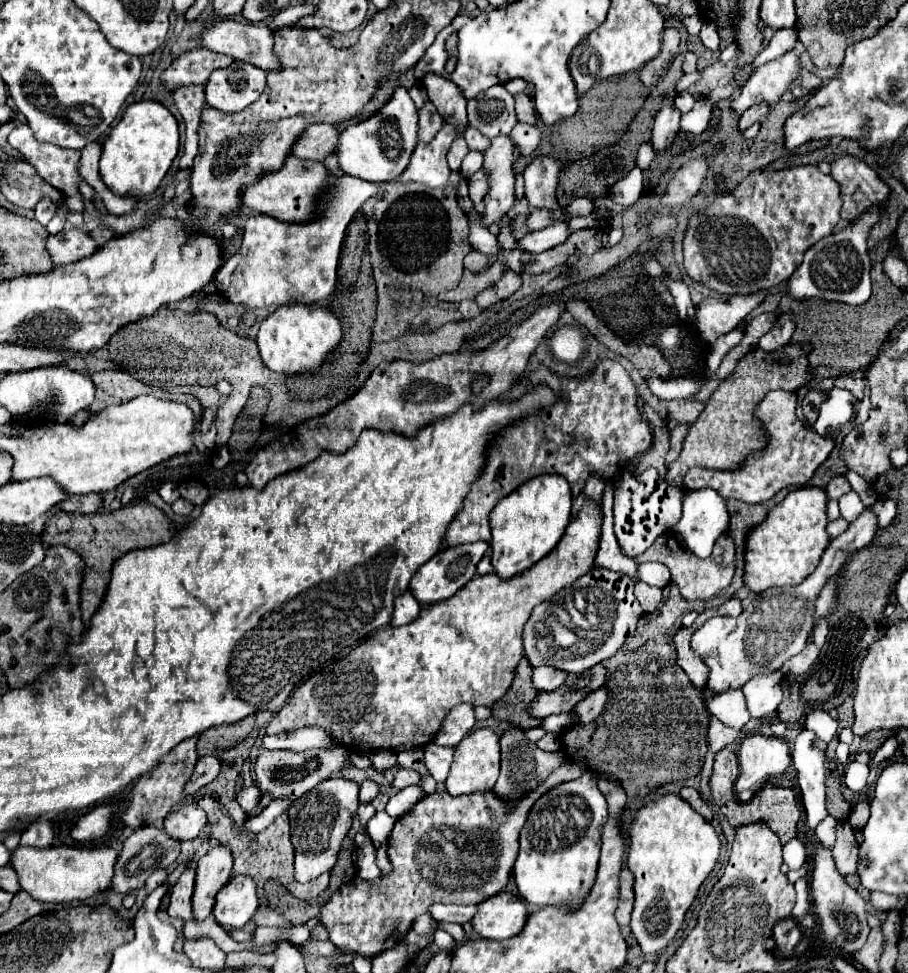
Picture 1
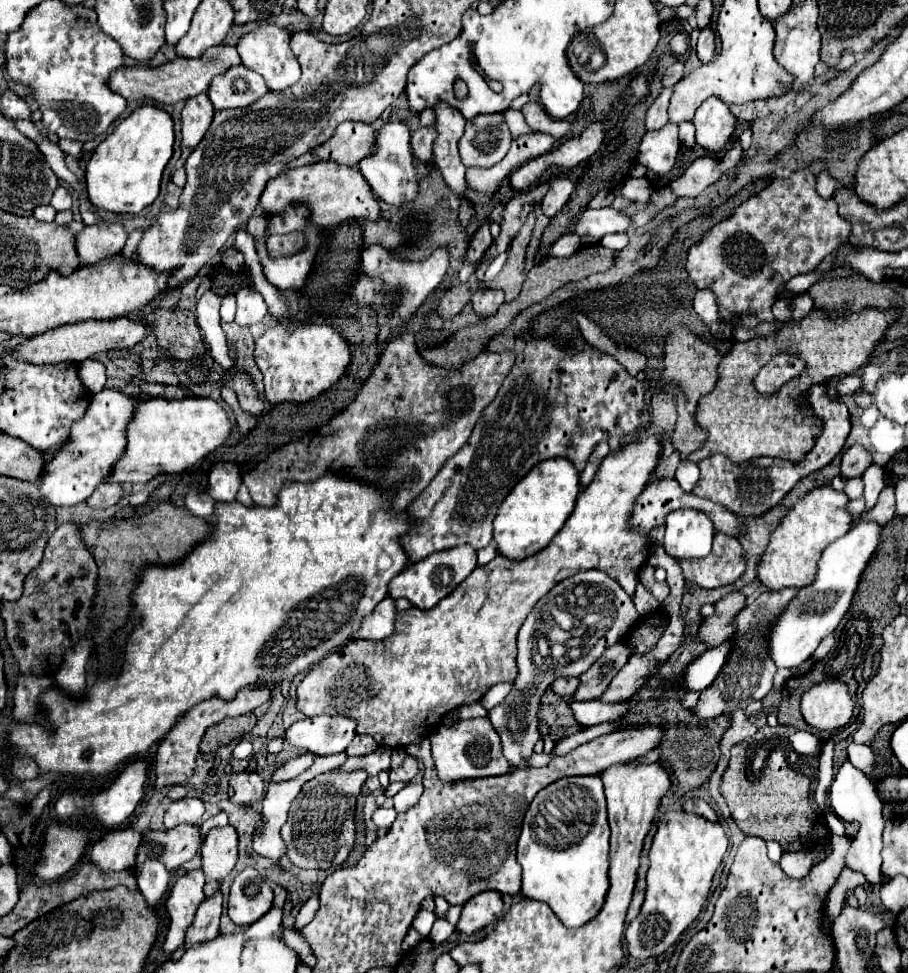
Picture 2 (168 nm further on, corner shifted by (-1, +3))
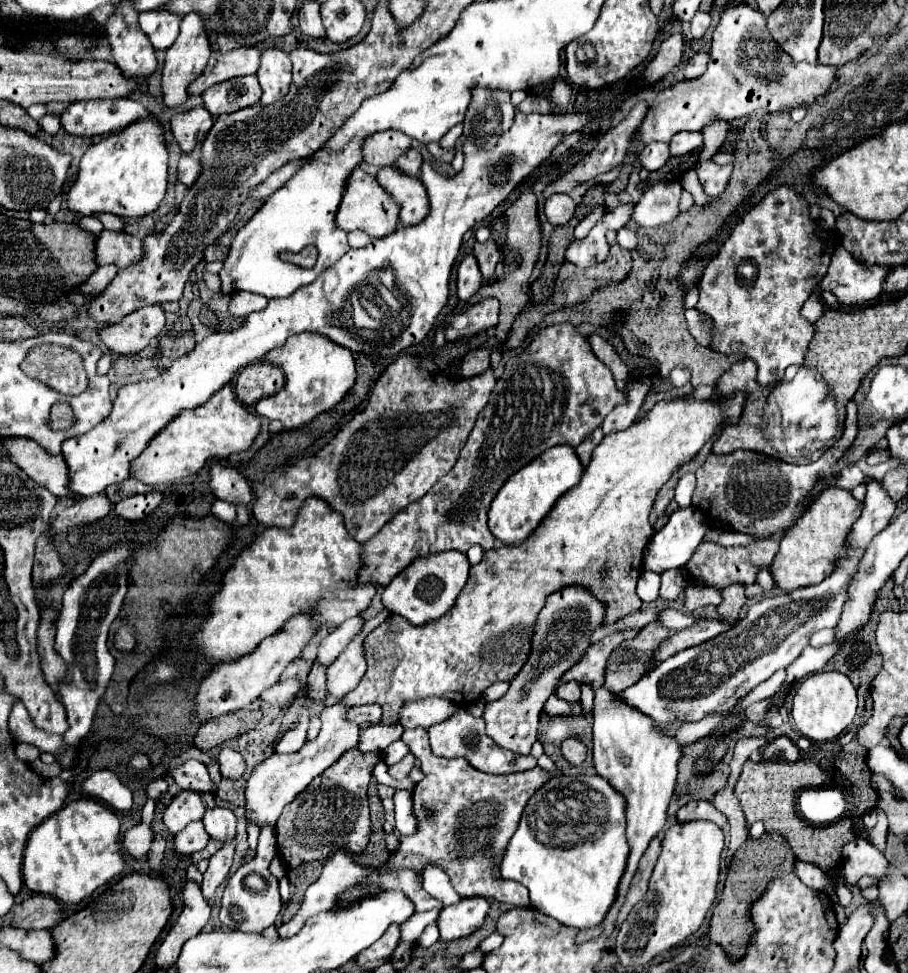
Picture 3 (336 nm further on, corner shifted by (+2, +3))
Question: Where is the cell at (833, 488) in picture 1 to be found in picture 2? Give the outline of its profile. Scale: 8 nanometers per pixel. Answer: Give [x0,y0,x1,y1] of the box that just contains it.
[840,445,872,479]

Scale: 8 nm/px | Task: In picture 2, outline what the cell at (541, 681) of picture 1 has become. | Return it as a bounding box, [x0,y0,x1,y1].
[550,677,578,697]

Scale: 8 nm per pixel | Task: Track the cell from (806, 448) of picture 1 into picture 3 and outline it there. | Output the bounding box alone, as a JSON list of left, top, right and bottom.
[693,401,859,541]

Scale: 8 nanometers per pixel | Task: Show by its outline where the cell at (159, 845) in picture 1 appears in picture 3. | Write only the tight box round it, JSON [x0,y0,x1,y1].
[175,821,209,855]

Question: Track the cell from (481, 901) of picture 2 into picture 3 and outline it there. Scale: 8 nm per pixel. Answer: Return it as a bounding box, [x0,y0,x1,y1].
[437,897,489,941]

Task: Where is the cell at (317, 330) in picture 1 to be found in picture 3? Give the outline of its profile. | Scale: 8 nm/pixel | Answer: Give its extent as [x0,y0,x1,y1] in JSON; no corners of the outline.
[255,333,355,431]

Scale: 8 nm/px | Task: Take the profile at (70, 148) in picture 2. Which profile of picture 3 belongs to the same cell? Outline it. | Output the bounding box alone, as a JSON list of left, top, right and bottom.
[37,115,61,135]

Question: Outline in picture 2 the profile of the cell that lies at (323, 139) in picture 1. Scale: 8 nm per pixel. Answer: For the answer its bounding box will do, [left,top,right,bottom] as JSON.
[290,121,374,167]

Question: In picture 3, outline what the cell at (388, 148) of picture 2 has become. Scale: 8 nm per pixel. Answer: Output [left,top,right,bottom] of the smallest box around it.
[377,167,429,225]

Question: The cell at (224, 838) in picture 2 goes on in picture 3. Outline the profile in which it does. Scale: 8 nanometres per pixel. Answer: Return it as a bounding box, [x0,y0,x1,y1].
[201,807,237,843]

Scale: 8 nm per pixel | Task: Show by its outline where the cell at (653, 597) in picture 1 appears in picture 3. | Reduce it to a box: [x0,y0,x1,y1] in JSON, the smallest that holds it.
[661,569,689,601]

